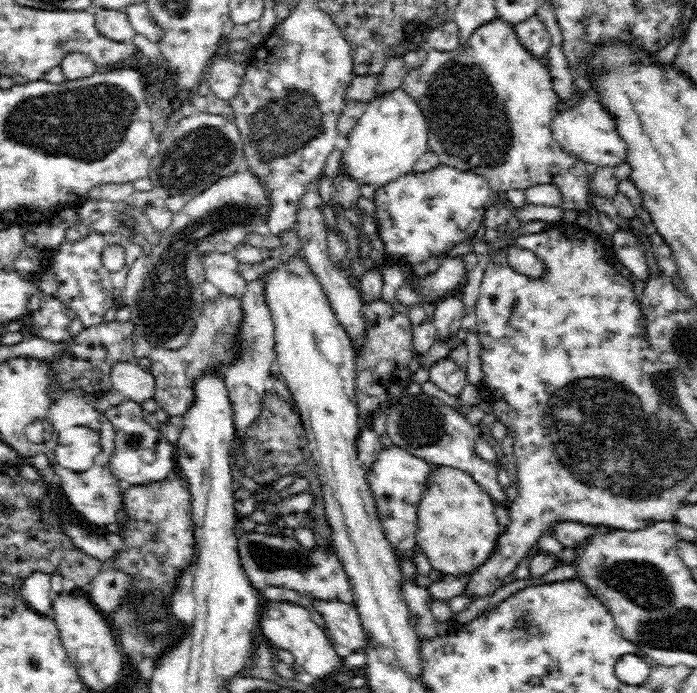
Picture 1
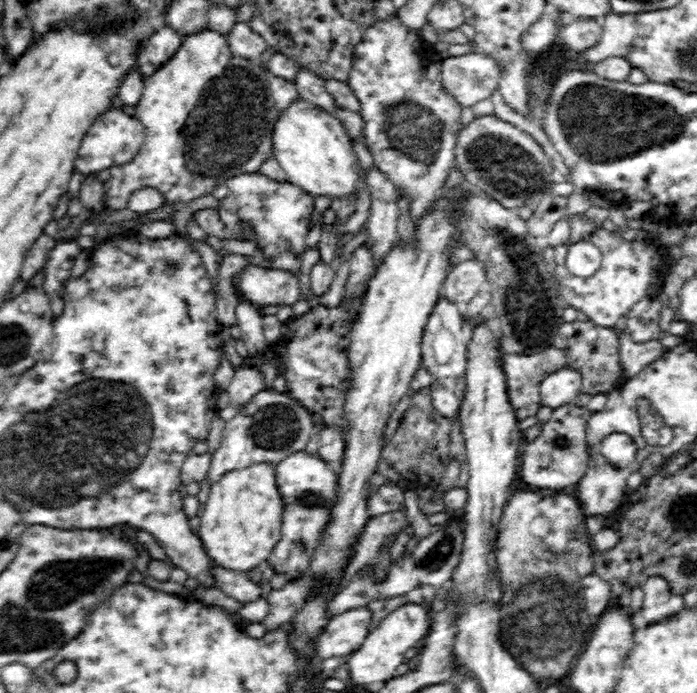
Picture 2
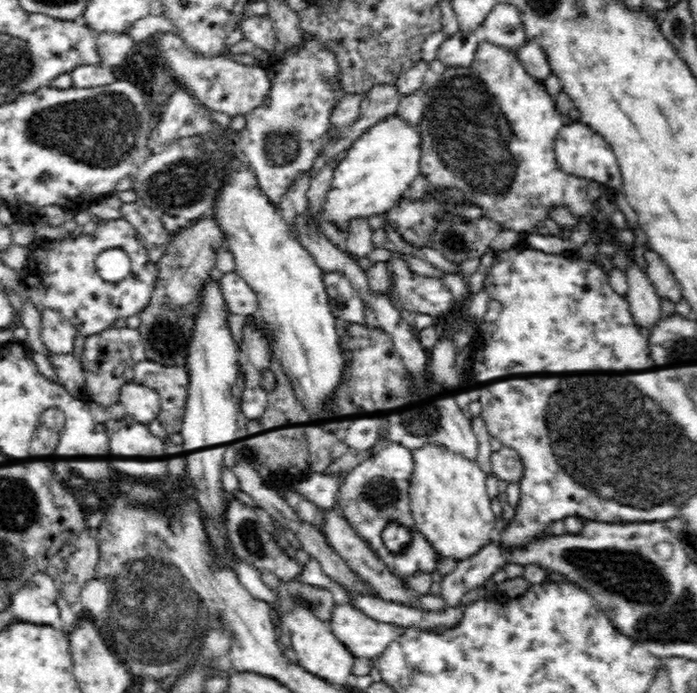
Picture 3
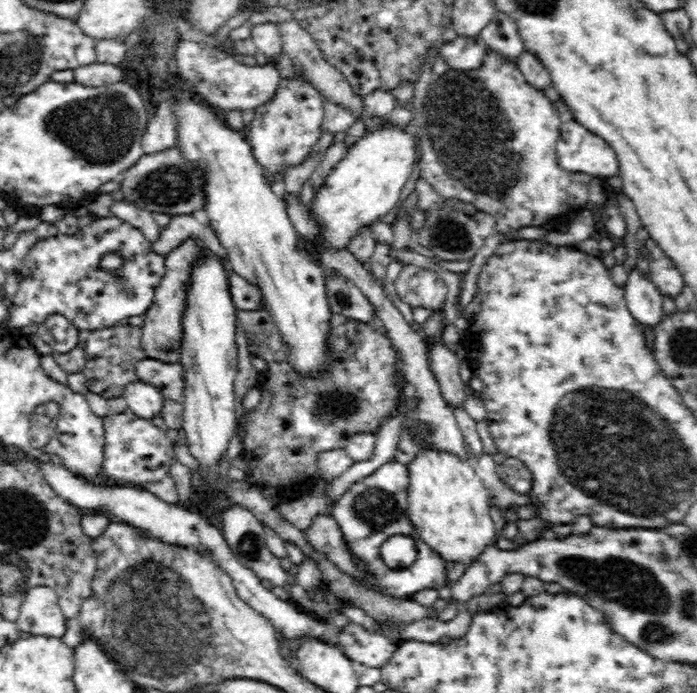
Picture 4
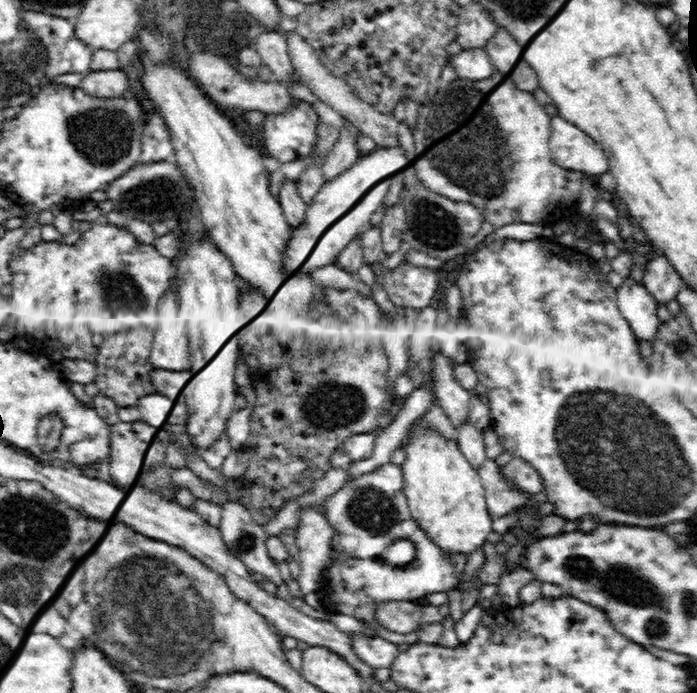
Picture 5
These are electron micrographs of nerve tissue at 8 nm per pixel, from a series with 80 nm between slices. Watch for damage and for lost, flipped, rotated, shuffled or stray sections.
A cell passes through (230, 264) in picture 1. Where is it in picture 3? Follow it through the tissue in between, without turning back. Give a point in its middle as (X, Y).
(242, 301)

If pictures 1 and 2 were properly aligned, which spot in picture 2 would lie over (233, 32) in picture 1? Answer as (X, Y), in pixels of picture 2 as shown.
(463, 32)

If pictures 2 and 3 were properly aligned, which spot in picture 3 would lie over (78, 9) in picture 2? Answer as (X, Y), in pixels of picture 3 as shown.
(618, 12)

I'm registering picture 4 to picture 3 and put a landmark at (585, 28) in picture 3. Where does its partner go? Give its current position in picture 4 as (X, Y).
(585, 25)

